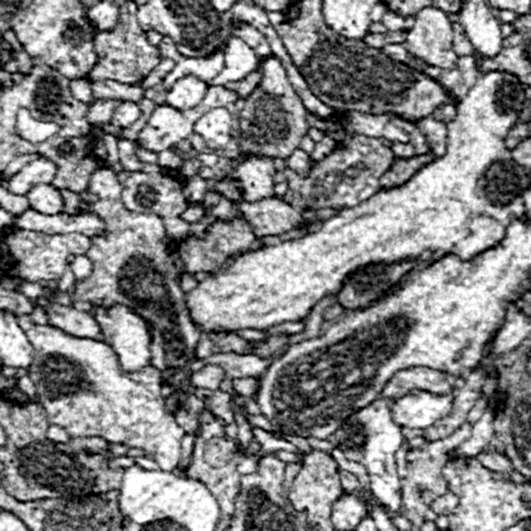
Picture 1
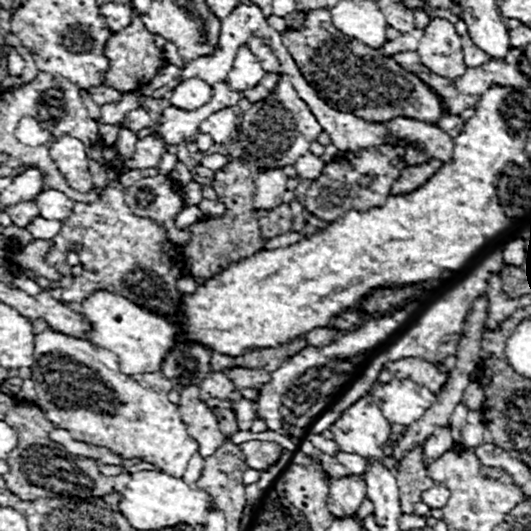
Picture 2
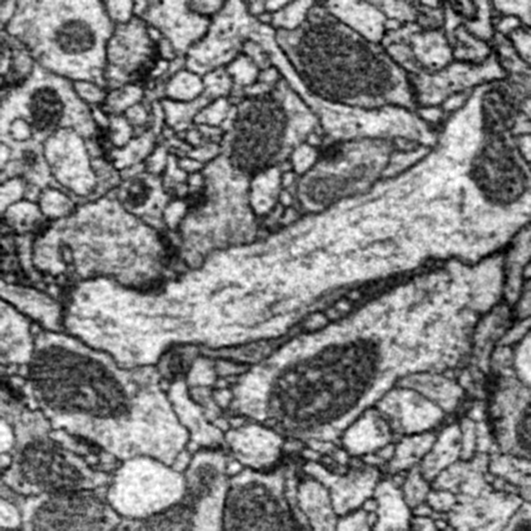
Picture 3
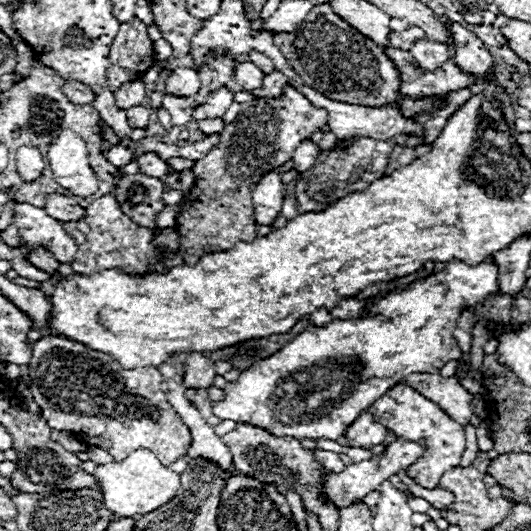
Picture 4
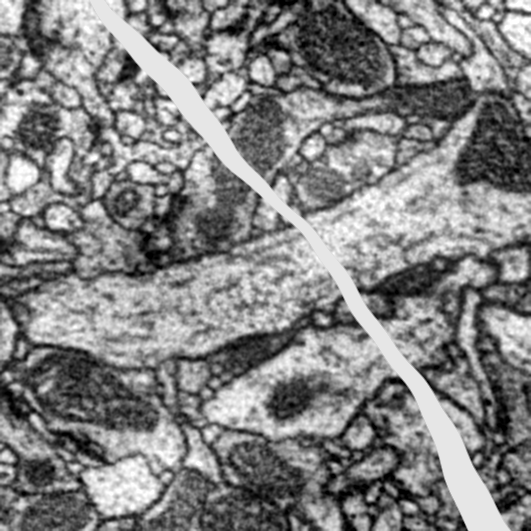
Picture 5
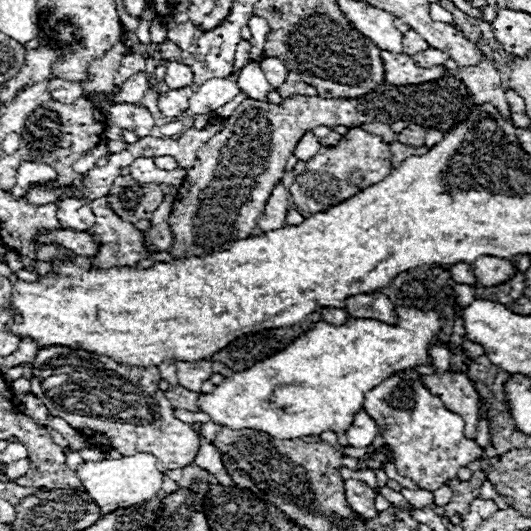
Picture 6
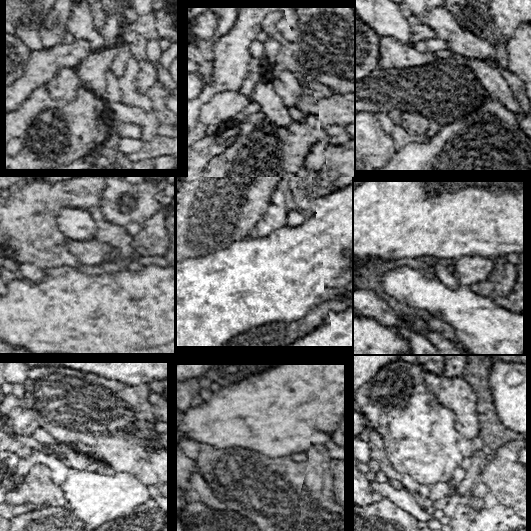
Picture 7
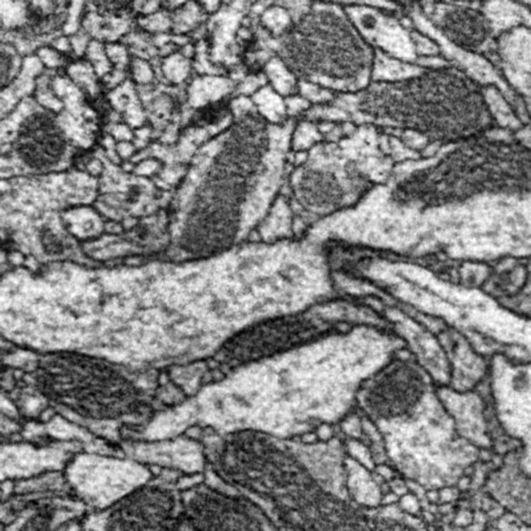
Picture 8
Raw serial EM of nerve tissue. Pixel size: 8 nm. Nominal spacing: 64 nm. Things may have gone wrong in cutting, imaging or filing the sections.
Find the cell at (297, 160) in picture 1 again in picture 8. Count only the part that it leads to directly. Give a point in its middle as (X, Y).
(307, 134)

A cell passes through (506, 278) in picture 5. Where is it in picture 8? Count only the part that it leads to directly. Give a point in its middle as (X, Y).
(473, 274)

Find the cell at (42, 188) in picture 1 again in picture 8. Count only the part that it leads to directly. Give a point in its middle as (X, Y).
(87, 224)

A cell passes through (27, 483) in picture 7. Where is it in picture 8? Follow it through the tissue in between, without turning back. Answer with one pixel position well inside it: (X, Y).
(50, 481)

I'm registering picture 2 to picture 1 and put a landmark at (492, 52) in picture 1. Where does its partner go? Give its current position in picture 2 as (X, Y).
(502, 61)

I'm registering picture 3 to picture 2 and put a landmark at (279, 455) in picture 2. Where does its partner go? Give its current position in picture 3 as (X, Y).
(270, 446)

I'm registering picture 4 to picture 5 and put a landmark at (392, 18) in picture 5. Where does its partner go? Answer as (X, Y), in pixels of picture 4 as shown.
(386, 22)

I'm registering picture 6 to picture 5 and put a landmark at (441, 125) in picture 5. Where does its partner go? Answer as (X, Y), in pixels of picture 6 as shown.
(434, 130)

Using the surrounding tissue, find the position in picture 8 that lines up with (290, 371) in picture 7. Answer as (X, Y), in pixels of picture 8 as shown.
(300, 353)

